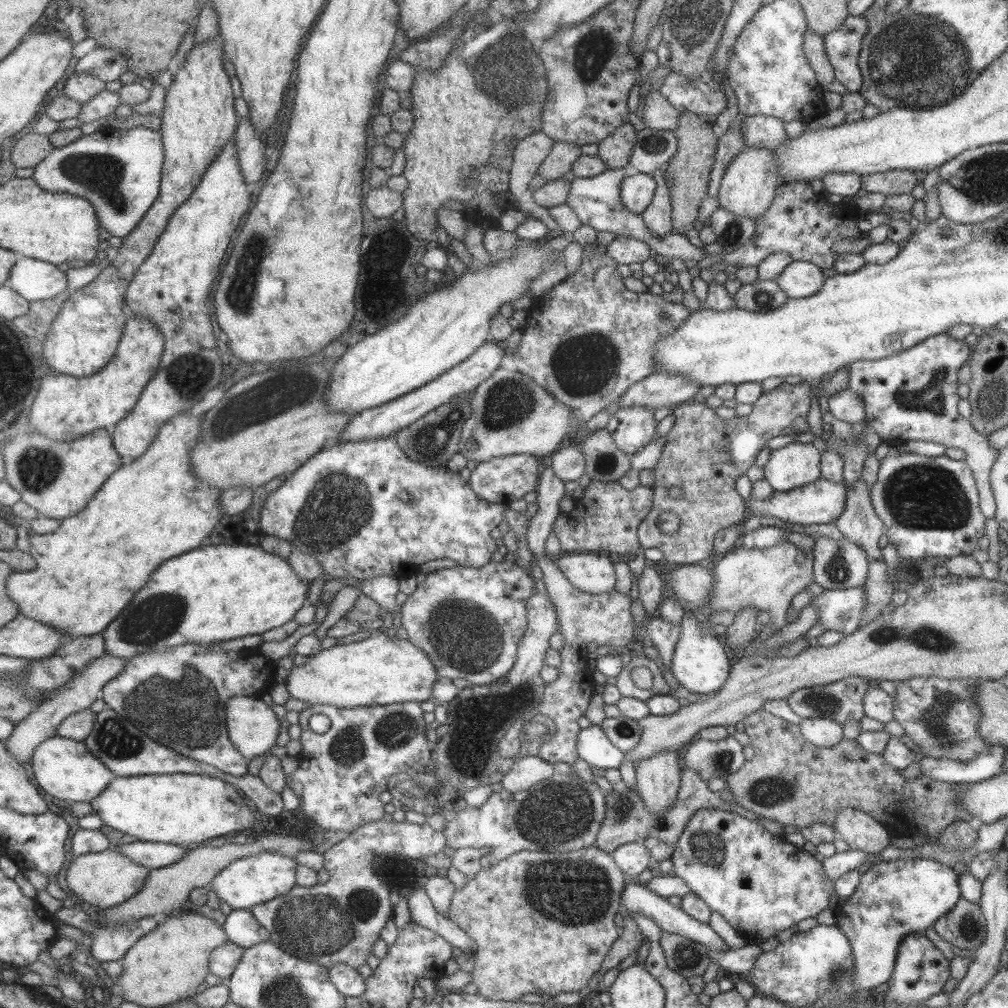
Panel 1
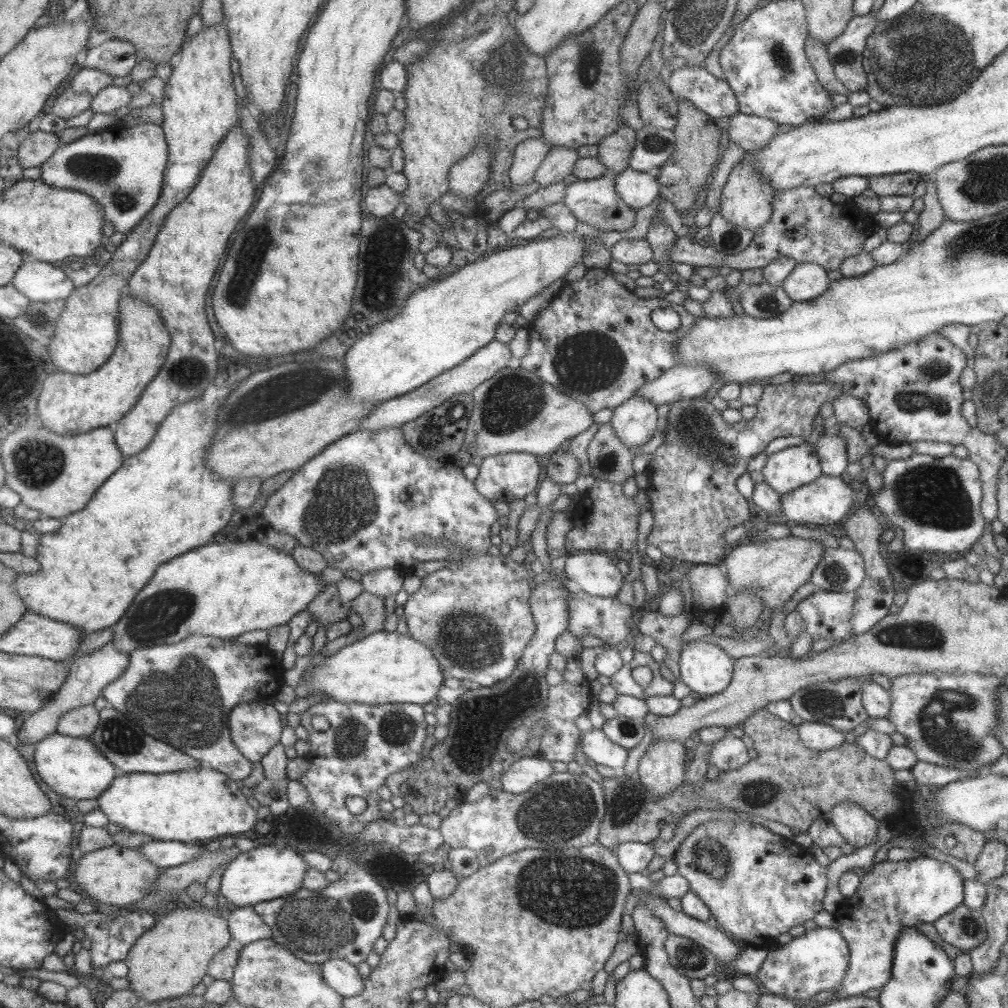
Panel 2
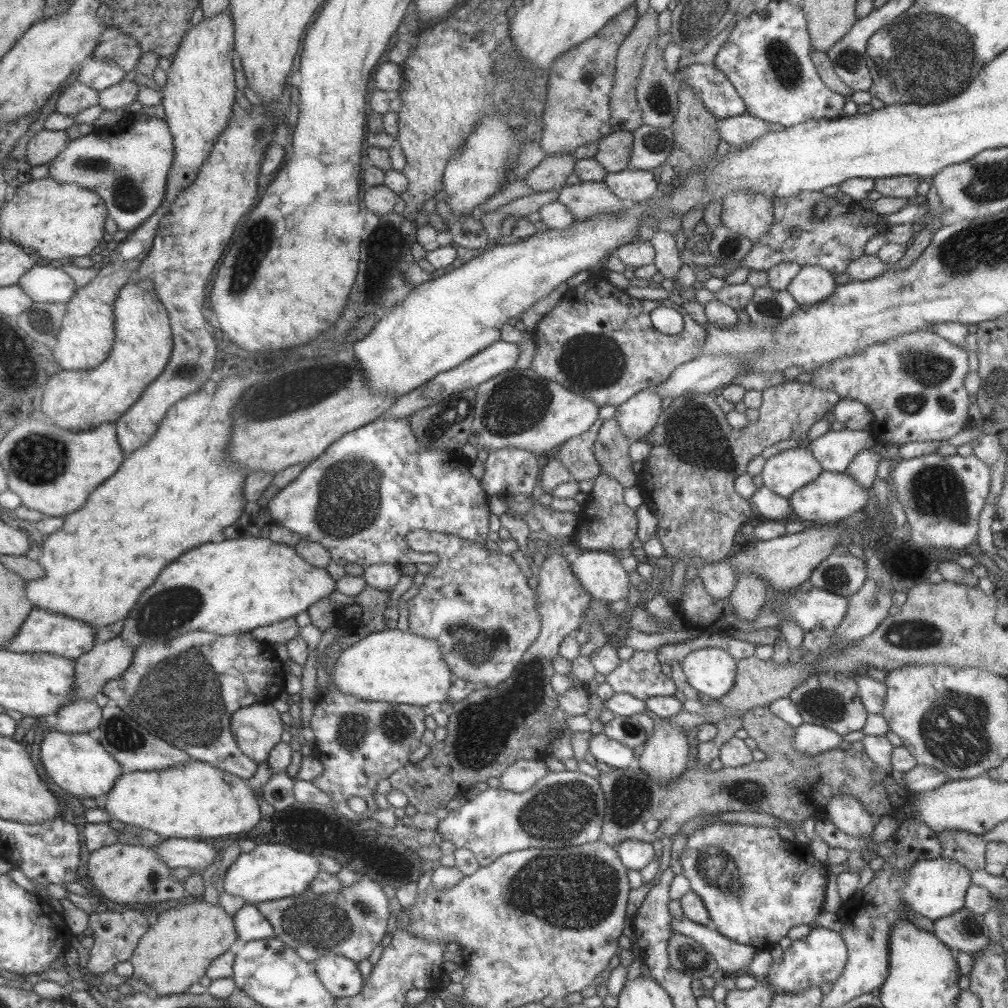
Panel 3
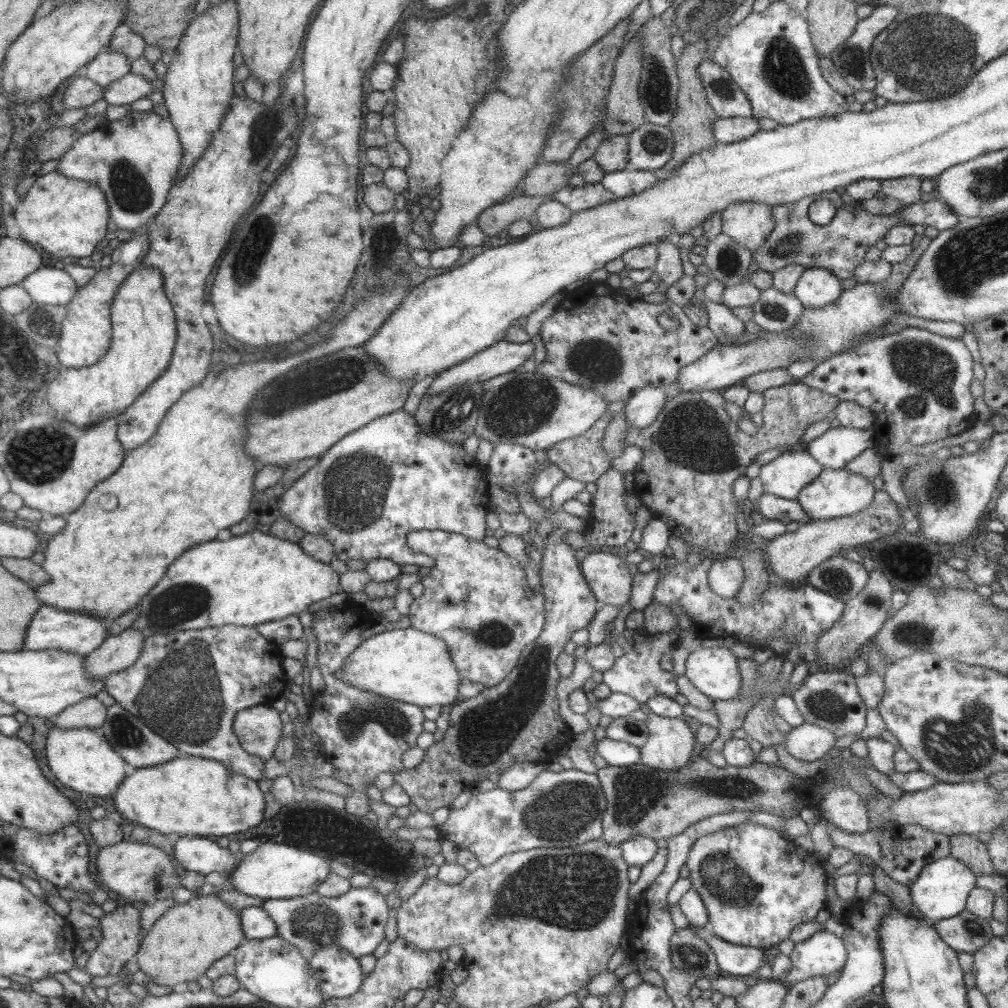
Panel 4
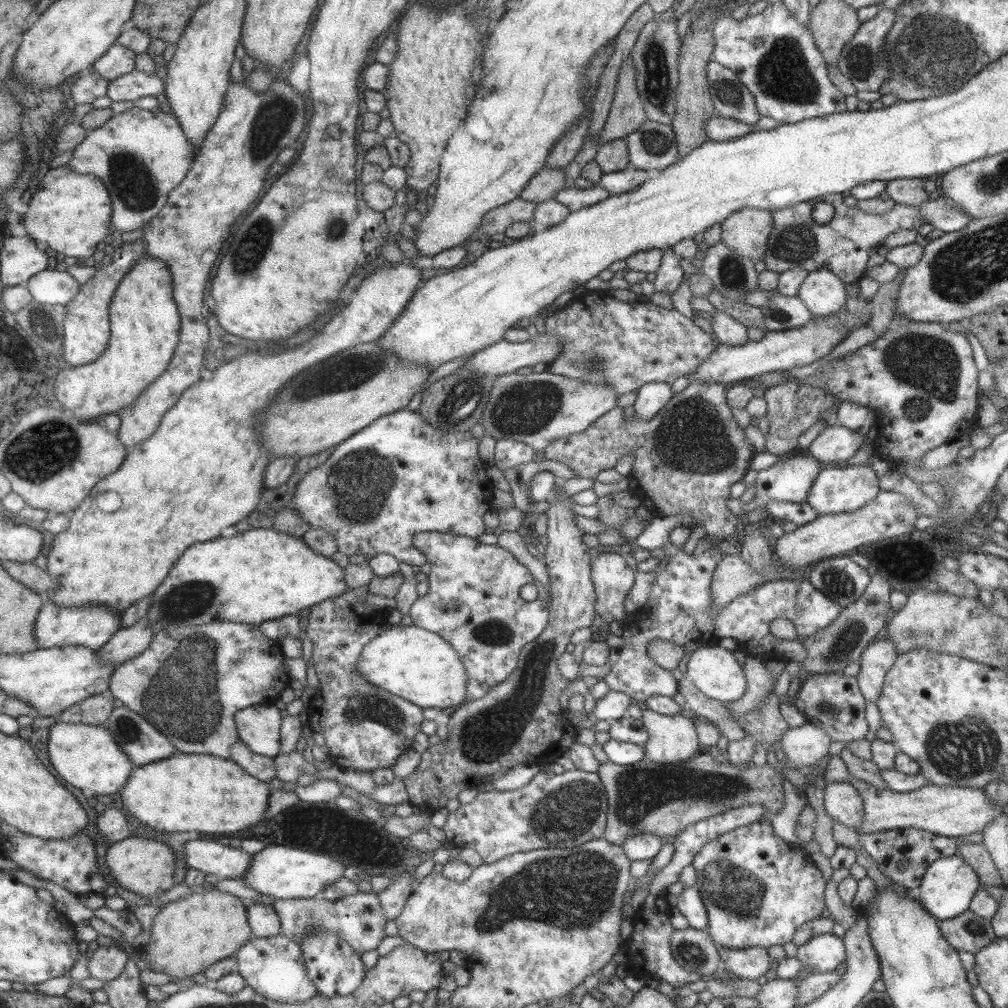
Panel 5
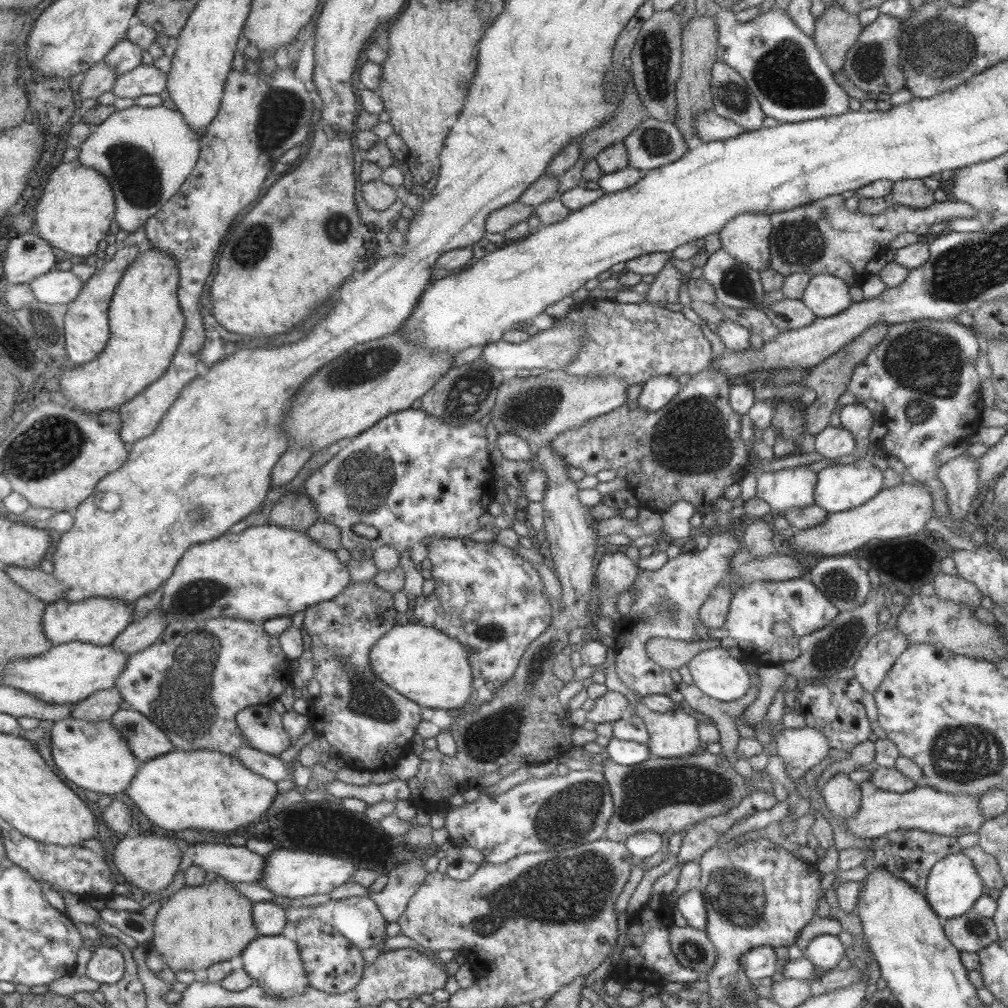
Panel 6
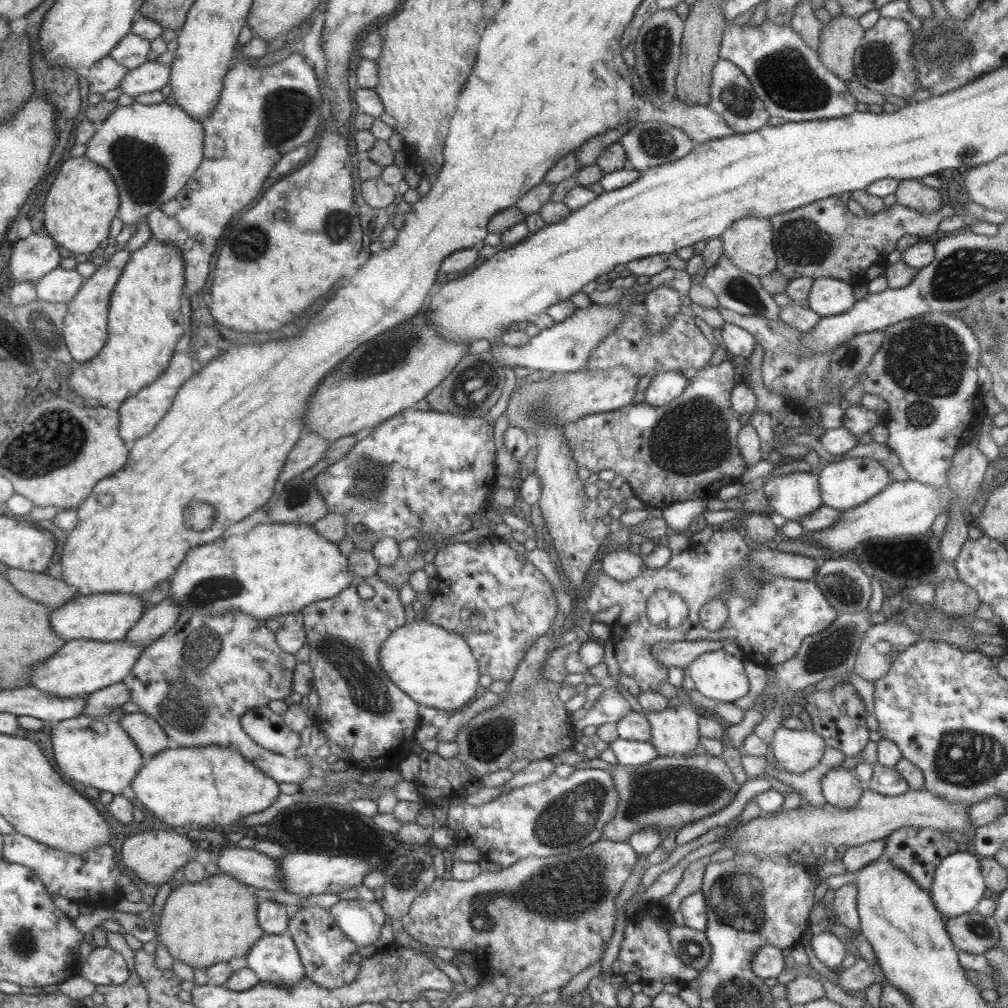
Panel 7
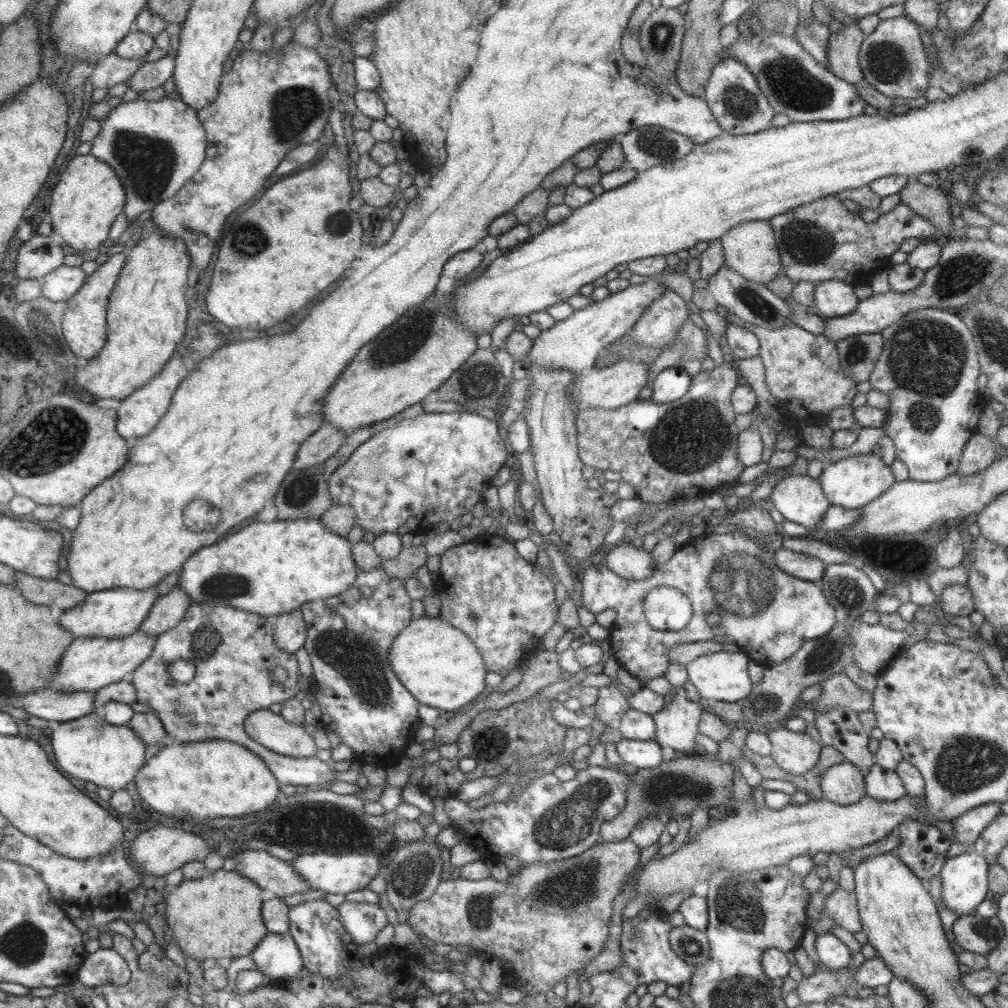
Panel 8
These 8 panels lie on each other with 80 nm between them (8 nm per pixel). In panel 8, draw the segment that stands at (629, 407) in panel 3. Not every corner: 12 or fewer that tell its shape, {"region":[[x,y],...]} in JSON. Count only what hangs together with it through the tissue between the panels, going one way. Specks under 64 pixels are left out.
{"region":[[678,366],[665,368],[651,382],[651,402],[681,398],[692,376]]}

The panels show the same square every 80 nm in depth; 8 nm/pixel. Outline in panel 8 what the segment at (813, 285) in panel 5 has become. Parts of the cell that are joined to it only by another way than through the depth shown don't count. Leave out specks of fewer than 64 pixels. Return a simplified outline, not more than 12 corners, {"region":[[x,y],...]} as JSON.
{"region":[[814,284],[812,311],[848,315],[858,305],[853,286]]}

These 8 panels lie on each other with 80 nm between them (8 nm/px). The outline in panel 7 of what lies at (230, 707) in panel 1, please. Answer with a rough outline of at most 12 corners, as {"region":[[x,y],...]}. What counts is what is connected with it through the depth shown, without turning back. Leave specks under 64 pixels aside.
{"region":[[267,706],[253,707],[240,724],[261,748],[292,755],[299,733]]}

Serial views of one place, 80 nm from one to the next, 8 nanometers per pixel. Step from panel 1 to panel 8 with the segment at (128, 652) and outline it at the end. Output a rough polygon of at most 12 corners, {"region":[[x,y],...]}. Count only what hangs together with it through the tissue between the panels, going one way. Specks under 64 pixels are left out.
{"region":[[317,519],[254,521],[195,552],[193,603],[269,617],[358,572]]}

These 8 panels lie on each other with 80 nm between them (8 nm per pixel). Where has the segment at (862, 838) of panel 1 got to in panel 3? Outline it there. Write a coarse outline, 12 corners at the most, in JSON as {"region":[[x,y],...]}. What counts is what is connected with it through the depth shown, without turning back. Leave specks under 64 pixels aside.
{"region":[[832,796],[827,820],[849,836],[870,838],[872,815],[852,796]]}

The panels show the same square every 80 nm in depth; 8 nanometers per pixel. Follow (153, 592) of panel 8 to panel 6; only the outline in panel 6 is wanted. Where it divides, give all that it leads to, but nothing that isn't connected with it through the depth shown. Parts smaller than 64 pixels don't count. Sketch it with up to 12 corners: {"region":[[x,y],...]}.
{"region":[[115,598],[48,603],[45,635],[55,646],[107,646],[135,621]]}

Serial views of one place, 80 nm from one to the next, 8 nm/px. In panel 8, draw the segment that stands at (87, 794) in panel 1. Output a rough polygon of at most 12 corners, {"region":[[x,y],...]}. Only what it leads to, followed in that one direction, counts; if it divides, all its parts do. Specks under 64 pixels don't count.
{"region":[[102,713],[55,724],[56,762],[99,790],[132,787],[147,744]]}

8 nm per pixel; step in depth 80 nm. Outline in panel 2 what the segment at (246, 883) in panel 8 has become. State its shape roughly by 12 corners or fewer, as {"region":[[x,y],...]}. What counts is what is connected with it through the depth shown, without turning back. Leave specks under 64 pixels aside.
{"region":[[184,905],[125,960],[144,1005],[192,995],[232,935]]}

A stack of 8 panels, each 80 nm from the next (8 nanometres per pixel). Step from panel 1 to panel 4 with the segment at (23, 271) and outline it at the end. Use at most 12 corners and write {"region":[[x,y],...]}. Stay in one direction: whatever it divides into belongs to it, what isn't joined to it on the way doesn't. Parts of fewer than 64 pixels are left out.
{"region":[[43,266],[21,284],[35,302],[68,306],[80,289],[69,272]]}

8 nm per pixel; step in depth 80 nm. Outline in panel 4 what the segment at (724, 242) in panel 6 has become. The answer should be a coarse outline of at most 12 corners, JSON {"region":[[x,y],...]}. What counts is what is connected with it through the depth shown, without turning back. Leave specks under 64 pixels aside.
{"region":[[741,201],[721,212],[721,233],[753,252],[774,227],[772,207]]}

